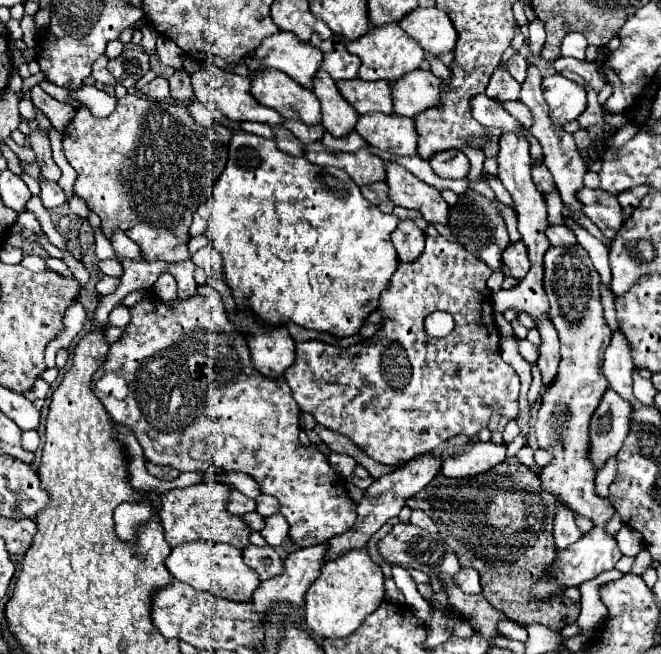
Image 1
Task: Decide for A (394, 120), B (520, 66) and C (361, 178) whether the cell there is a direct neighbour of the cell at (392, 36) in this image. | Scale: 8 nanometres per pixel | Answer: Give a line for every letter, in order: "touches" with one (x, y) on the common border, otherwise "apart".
A: apart
B: apart
C: apart

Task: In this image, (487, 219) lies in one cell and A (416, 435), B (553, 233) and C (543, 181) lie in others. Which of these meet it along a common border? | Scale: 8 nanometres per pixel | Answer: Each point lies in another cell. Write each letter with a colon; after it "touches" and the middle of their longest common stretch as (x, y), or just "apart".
A: touches (475, 254)
B: apart
C: apart

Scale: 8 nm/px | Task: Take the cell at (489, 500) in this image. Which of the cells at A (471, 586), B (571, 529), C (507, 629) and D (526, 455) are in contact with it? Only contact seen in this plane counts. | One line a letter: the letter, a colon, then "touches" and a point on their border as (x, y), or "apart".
A: touches (478, 575)
B: touches (553, 527)
C: touches (515, 621)
D: touches (526, 465)

